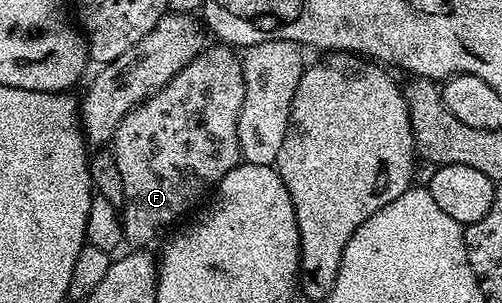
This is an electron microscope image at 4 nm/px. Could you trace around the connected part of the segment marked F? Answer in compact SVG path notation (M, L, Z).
M212 43L188 66L182 67L163 89L146 98L121 119L115 133L114 154L125 187L122 220L124 240L129 246L148 247L167 225L175 226L175 221L207 189L215 190L220 180L235 165L241 164L238 125L245 97L241 54L233 46Z

